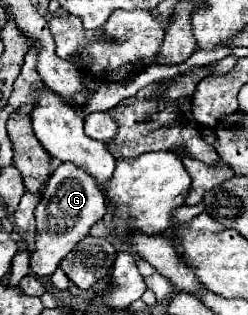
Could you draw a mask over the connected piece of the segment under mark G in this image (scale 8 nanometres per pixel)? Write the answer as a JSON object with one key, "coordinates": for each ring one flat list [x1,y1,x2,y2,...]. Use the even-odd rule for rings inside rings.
{"coordinates":[[62,163,48,179,48,187,42,191,42,199,34,211,36,217,36,251,30,259,32,273,36,277,52,275,60,259,72,251,72,247,84,239,94,223,106,215,106,201,98,185,86,171,72,163]]}

